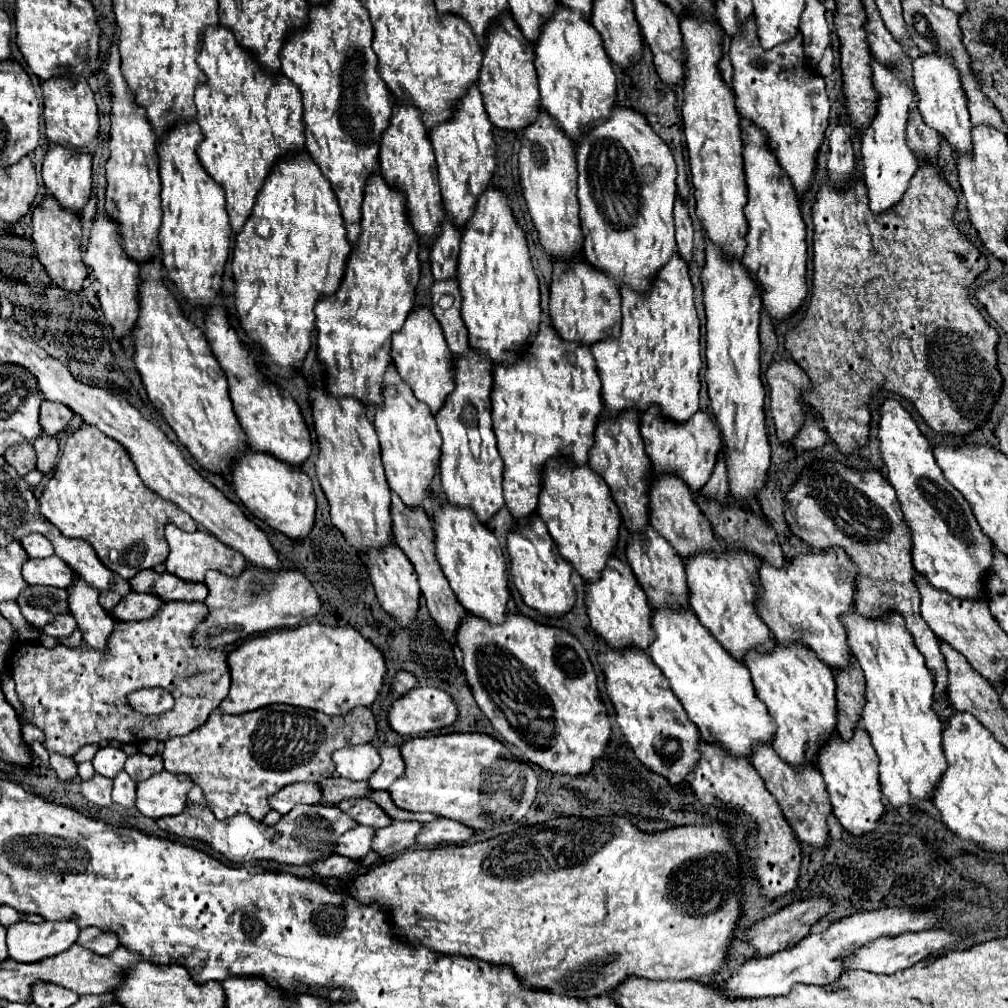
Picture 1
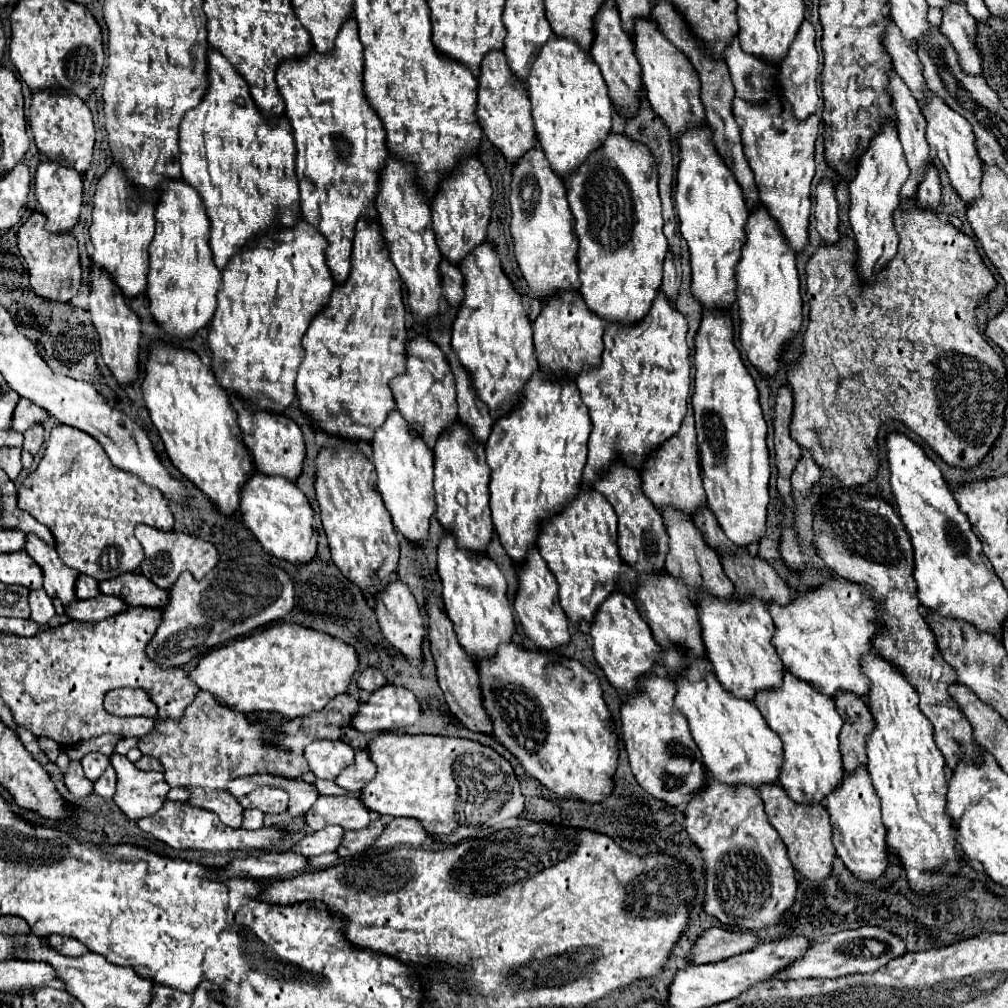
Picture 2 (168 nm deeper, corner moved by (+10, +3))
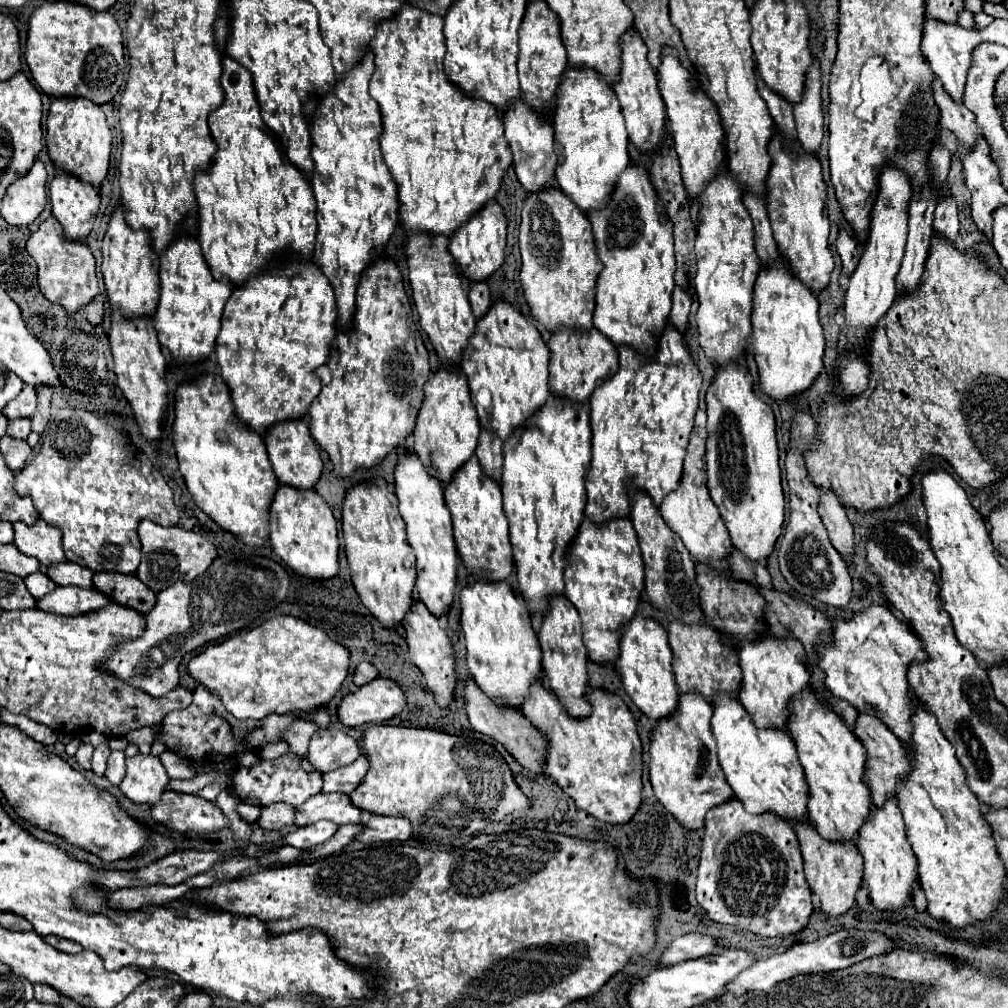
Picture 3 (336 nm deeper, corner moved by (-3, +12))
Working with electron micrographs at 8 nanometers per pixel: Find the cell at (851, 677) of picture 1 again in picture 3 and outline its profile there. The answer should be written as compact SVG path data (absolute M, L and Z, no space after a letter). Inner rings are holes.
M861 714L853 732L863 742L865 750L867 750L867 772L865 772L865 780L867 780L867 784L871 788L871 800L873 800L873 804L881 808L885 804L887 796L897 796L895 786L907 776L907 770L911 770L907 750L903 748L901 740L879 718L875 718L875 716Z

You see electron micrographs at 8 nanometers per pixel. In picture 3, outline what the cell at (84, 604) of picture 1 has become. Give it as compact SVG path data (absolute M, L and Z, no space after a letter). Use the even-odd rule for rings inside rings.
M37 520L27 526L25 522L15 522L15 540L13 544L27 556L35 556L41 566L51 566L57 562L65 562L61 532L55 526L49 526L45 520Z

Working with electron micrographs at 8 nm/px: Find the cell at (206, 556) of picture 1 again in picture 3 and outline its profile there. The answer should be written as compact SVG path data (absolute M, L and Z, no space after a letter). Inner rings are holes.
M143 520L137 528L137 534L141 542L141 564L137 566L135 576L153 592L161 592L163 588L169 588L179 580L195 580L217 558L217 550L209 540L179 526L163 528L151 520Z

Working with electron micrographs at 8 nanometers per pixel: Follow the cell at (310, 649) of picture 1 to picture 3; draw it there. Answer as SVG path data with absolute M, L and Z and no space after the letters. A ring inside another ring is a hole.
M275 616L255 628L241 630L217 644L209 644L185 666L185 672L195 682L205 686L211 694L219 696L227 712L233 714L237 720L261 720L269 714L287 714L297 710L309 710L315 706L325 706L337 694L341 682L347 676L347 670L349 652L337 642L329 640L329 636L321 628L315 628L293 616Z

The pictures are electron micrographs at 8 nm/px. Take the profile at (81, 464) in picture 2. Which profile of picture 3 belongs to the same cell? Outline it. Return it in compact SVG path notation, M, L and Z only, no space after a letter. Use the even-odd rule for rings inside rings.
M67 406L67 408L59 410L59 412L49 420L47 428L45 428L43 434L41 434L39 452L37 452L35 458L33 458L31 462L27 462L27 466L15 476L15 490L17 490L21 496L29 496L29 498L33 500L33 506L35 506L35 510L39 512L39 516L41 516L47 524L53 524L53 526L57 526L57 528L63 532L63 540L61 540L61 542L63 542L65 558L67 558L69 562L87 566L87 568L93 570L93 572L121 572L121 574L133 574L135 568L139 566L139 560L141 560L141 554L139 554L139 538L135 536L135 528L139 526L139 522L141 522L143 518L149 518L149 520L153 520L155 524L163 524L165 528L169 528L169 526L175 526L177 520L179 520L179 510L177 510L175 504L173 504L173 492L171 492L171 488L167 486L165 478L151 466L149 458L147 458L147 462L145 462L145 466L143 466L143 472L141 472L141 470L137 472L137 470L125 466L125 456L127 456L129 448L135 448L135 446L129 442L129 438L123 436L123 434L121 434L117 428L113 428L111 424L103 422L97 414L87 412L87 410L81 410L81 408L69 408L69 406Z

